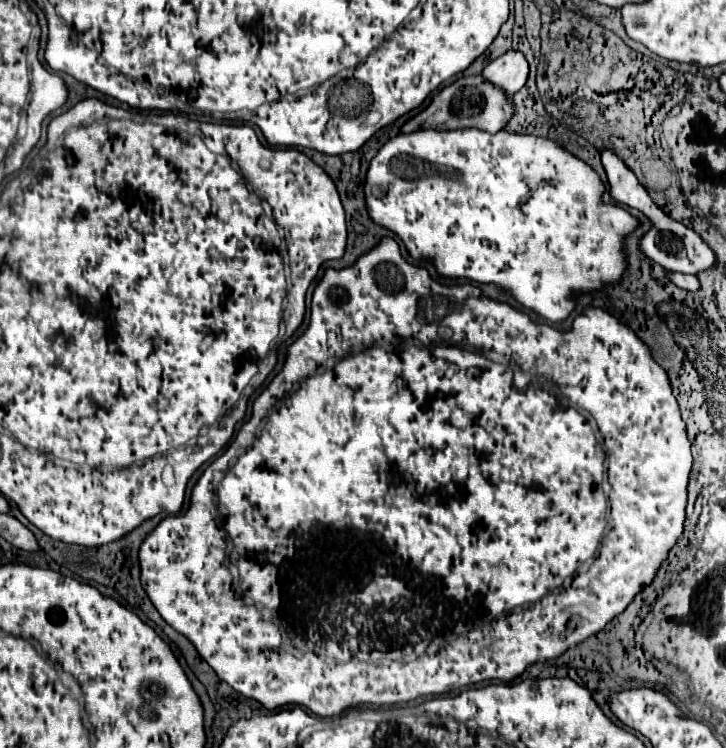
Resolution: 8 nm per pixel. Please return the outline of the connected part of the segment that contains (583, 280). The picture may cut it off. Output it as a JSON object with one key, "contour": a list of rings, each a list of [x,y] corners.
{"contour":[[[476,128],[448,130],[448,132],[420,130],[412,134],[398,134],[390,142],[386,142],[384,148],[374,156],[366,174],[366,204],[368,204],[372,220],[396,232],[404,240],[408,252],[414,258],[432,258],[436,264],[436,270],[448,278],[470,278],[482,284],[496,282],[498,286],[510,290],[520,304],[524,304],[526,308],[538,312],[540,316],[552,322],[560,322],[572,312],[574,308],[574,302],[570,302],[572,292],[598,290],[604,284],[618,282],[620,274],[626,268],[624,252],[622,252],[622,238],[630,234],[638,226],[638,222],[626,210],[612,204],[604,204],[602,192],[604,192],[604,184],[598,178],[598,174],[586,162],[578,160],[576,156],[572,156],[570,152],[554,144],[552,140],[536,138],[528,134],[512,134],[512,132],[488,134]]]}

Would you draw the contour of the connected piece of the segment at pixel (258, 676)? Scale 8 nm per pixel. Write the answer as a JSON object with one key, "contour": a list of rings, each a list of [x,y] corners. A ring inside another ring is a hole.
{"contour":[[[382,238],[382,240],[380,240],[380,242],[378,242],[378,244],[376,244],[376,246],[374,246],[374,248],[372,248],[372,250],[368,250],[368,252],[366,252],[366,254],[362,254],[362,256],[360,256],[360,258],[358,258],[358,260],[356,260],[356,264],[354,264],[354,266],[348,266],[348,268],[340,268],[340,270],[334,270],[334,268],[326,268],[326,272],[324,272],[324,276],[322,276],[322,278],[320,278],[320,282],[318,282],[318,284],[316,284],[316,288],[314,288],[314,294],[312,294],[312,312],[310,312],[310,324],[308,324],[308,328],[306,328],[306,332],[304,332],[304,334],[302,334],[302,336],[300,336],[300,338],[298,338],[298,340],[296,340],[296,342],[294,342],[294,344],[290,344],[290,346],[288,346],[288,348],[286,348],[286,362],[284,362],[284,368],[282,368],[282,372],[280,372],[280,374],[278,374],[278,376],[276,376],[276,378],[274,378],[274,382],[272,382],[272,384],[270,384],[270,386],[268,386],[268,388],[272,388],[272,390],[276,390],[276,388],[280,388],[280,390],[284,390],[284,394],[280,394],[280,396],[278,396],[278,398],[276,398],[276,396],[270,396],[270,395],[269,395],[269,394],[266,394],[266,395],[264,395],[264,393],[261,393],[261,394],[260,394],[260,396],[258,396],[258,397],[257,397],[257,398],[256,398],[256,399],[255,399],[255,401],[254,401],[254,404],[253,404],[253,409],[252,409],[252,415],[251,415],[251,417],[250,417],[250,419],[249,419],[249,420],[246,420],[246,421],[245,421],[245,422],[244,422],[244,424],[243,424],[243,425],[242,425],[242,427],[241,427],[241,428],[240,428],[240,430],[239,430],[239,431],[238,431],[238,432],[237,432],[237,435],[236,435],[236,437],[235,437],[235,439],[234,439],[234,440],[233,440],[233,442],[232,442],[232,443],[231,443],[231,444],[230,444],[230,445],[229,445],[229,446],[228,446],[228,447],[227,447],[227,449],[226,449],[226,450],[225,450],[225,451],[226,451],[226,452],[224,452],[224,453],[223,453],[223,454],[221,454],[221,455],[220,455],[220,456],[218,456],[218,457],[217,457],[217,458],[216,458],[216,459],[215,459],[215,460],[214,460],[214,461],[213,461],[213,462],[212,462],[212,463],[211,463],[211,464],[210,464],[210,465],[209,465],[209,466],[208,466],[208,467],[207,467],[207,468],[206,468],[206,470],[205,470],[205,471],[204,471],[204,472],[203,472],[203,474],[202,474],[202,476],[201,476],[201,477],[200,477],[200,478],[199,478],[199,480],[198,480],[198,481],[197,481],[197,483],[196,483],[196,484],[195,484],[195,485],[194,485],[194,487],[193,487],[193,490],[192,490],[192,496],[191,496],[191,500],[190,500],[190,506],[188,506],[188,510],[186,510],[186,512],[184,512],[184,514],[182,514],[182,516],[168,516],[168,518],[162,518],[162,520],[160,520],[160,524],[158,524],[158,526],[156,526],[156,528],[154,528],[154,530],[152,530],[152,532],[150,532],[150,534],[148,534],[148,536],[146,536],[146,540],[144,540],[144,542],[142,542],[142,546],[140,546],[140,552],[138,552],[138,560],[140,560],[140,568],[142,568],[142,586],[144,586],[144,590],[146,590],[146,594],[148,594],[148,598],[150,598],[150,600],[152,600],[152,604],[154,604],[154,608],[156,608],[156,610],[158,610],[158,612],[160,612],[160,616],[162,616],[162,618],[164,618],[164,620],[166,620],[166,622],[168,622],[168,624],[170,624],[170,626],[172,626],[172,628],[174,628],[174,630],[176,630],[176,632],[180,632],[180,634],[184,634],[184,636],[186,636],[186,638],[188,638],[188,640],[190,640],[190,642],[192,642],[192,644],[194,644],[194,648],[196,648],[196,650],[198,650],[198,654],[200,654],[200,656],[202,656],[202,658],[204,658],[204,660],[206,660],[206,662],[208,662],[208,664],[210,664],[210,666],[212,666],[212,670],[214,670],[214,672],[216,672],[216,674],[218,674],[218,676],[220,676],[220,678],[222,678],[222,680],[224,680],[224,682],[228,682],[228,684],[230,684],[230,686],[232,686],[232,688],[236,688],[236,690],[238,690],[238,692],[240,692],[240,694],[244,694],[244,696],[246,696],[246,698],[254,698],[254,700],[258,700],[258,702],[260,702],[260,704],[262,704],[262,706],[264,706],[264,708],[268,708],[268,710],[274,710],[274,708],[278,708],[278,706],[284,706],[284,704],[298,704],[298,706],[304,706],[304,708],[308,708],[308,710],[309,710],[309,711],[310,711],[310,712],[311,712],[311,713],[313,713],[313,714],[314,714],[314,715],[318,715],[318,716],[319,716],[319,717],[321,717],[321,718],[325,718],[325,717],[335,717],[335,716],[338,716],[338,715],[339,715],[339,714],[340,714],[340,713],[341,713],[341,714],[342,714],[342,713],[343,713],[343,712],[344,712],[344,710],[346,710],[346,709],[347,709],[347,708],[349,708],[349,707],[351,707],[351,706],[354,706],[354,707],[357,707],[357,706],[368,706],[368,705],[371,705],[371,706],[373,706],[373,707],[376,707],[376,708],[378,708],[378,707],[391,707],[391,706],[394,706],[394,705],[396,705],[396,704],[397,704],[397,705],[398,705],[398,704],[402,704],[402,703],[409,703],[409,702],[411,702],[411,701],[413,701],[413,700],[414,700],[414,698],[418,698],[418,696],[432,696],[432,694],[448,694],[448,692],[452,692],[452,690],[460,690],[460,688],[464,688],[464,686],[474,686],[474,684],[480,684],[480,682],[484,682],[484,680],[494,680],[494,678],[498,678],[498,680],[502,680],[502,682],[510,682],[510,680],[514,680],[514,678],[518,678],[518,676],[520,676],[520,674],[522,674],[522,672],[524,672],[524,670],[526,670],[526,668],[528,668],[528,666],[530,666],[530,664],[534,664],[534,662],[540,662],[540,660],[550,660],[550,658],[558,658],[558,656],[562,656],[562,654],[564,654],[564,652],[566,652],[566,650],[568,650],[568,648],[572,648],[572,646],[576,646],[576,644],[580,644],[580,642],[584,642],[584,640],[586,640],[586,638],[590,638],[590,636],[596,636],[596,634],[598,634],[598,632],[600,632],[600,630],[604,630],[604,626],[606,626],[606,624],[608,624],[608,622],[610,622],[610,620],[612,620],[612,618],[616,618],[616,616],[618,616],[618,614],[622,614],[622,612],[624,612],[624,610],[626,610],[626,606],[628,606],[628,604],[630,604],[630,602],[632,602],[632,600],[634,600],[634,598],[636,598],[636,596],[638,596],[638,594],[640,594],[640,592],[642,592],[642,590],[644,590],[644,588],[646,588],[646,586],[650,586],[650,584],[652,584],[652,582],[654,582],[654,578],[656,578],[656,574],[658,574],[658,570],[660,570],[660,566],[662,566],[662,562],[664,562],[664,560],[666,560],[666,558],[668,558],[668,552],[670,552],[670,550],[672,550],[672,548],[674,548],[674,546],[676,546],[676,542],[678,542],[678,538],[680,538],[680,536],[682,536],[682,532],[684,532],[684,520],[686,520],[686,500],[688,500],[688,490],[686,490],[686,488],[688,488],[688,480],[690,480],[690,474],[692,474],[692,466],[694,466],[694,458],[692,458],[692,442],[690,442],[690,438],[688,438],[688,434],[686,434],[686,424],[684,424],[684,420],[682,420],[682,416],[680,416],[680,406],[678,406],[678,402],[676,402],[676,396],[674,396],[674,394],[672,394],[672,384],[670,384],[670,382],[668,382],[668,372],[664,372],[664,370],[662,370],[662,366],[660,366],[660,364],[658,364],[658,362],[654,362],[654,358],[652,358],[652,350],[648,350],[648,346],[644,346],[644,342],[640,342],[640,338],[638,338],[638,336],[636,336],[636,332],[634,332],[634,330],[628,330],[628,326],[624,326],[624,322],[620,322],[620,318],[612,318],[612,314],[608,314],[608,312],[606,312],[606,310],[600,310],[600,308],[596,308],[596,306],[586,306],[586,308],[584,308],[584,310],[582,310],[582,316],[578,316],[578,318],[576,318],[576,322],[572,322],[572,328],[570,328],[570,330],[556,330],[556,328],[552,328],[552,326],[548,326],[548,330],[544,330],[544,328],[542,328],[542,324],[536,324],[536,322],[534,322],[534,320],[532,320],[532,318],[530,318],[530,316],[528,316],[528,314],[526,314],[526,312],[522,312],[522,310],[518,310],[518,308],[514,308],[514,306],[510,306],[510,304],[508,304],[508,302],[498,302],[498,300],[490,300],[490,298],[486,298],[486,296],[482,296],[482,292],[480,292],[480,288],[476,288],[476,286],[468,286],[468,284],[442,284],[442,282],[436,282],[436,280],[434,280],[434,278],[432,278],[432,276],[430,276],[430,274],[428,274],[428,270],[426,270],[426,268],[422,268],[422,266],[412,266],[412,264],[408,264],[408,262],[406,262],[406,260],[404,260],[404,256],[402,256],[402,252],[400,252],[400,248],[398,248],[398,244],[396,244],[396,240],[394,240],[394,238]],[[388,344],[394,344],[394,348],[392,348],[392,350],[390,350],[390,348],[388,348]],[[480,348],[484,348],[484,350],[486,350],[486,352],[498,352],[498,354],[502,354],[502,356],[504,356],[504,358],[506,358],[506,362],[494,362],[494,360],[492,360],[492,358],[490,358],[490,356],[488,356],[488,354],[486,354],[486,352],[484,352],[484,350],[480,350]],[[275,403],[276,403],[276,410],[272,410],[272,414],[268,414],[268,420],[266,420],[266,424],[264,424],[264,426],[262,426],[262,430],[260,430],[260,434],[258,434],[258,436],[256,436],[256,432],[250,432],[250,430],[254,430],[254,428],[252,428],[252,426],[256,426],[256,429],[258,429],[258,427],[259,427],[259,425],[260,425],[260,424],[261,424],[261,421],[262,421],[262,418],[264,418],[264,417],[265,417],[265,416],[266,416],[266,415],[267,415],[267,413],[268,413],[268,412],[269,412],[269,411],[270,411],[270,410],[271,410],[271,409],[272,409],[272,408],[273,408],[273,406],[274,406],[274,405],[275,405]],[[576,408],[582,408],[582,410],[588,410],[588,412],[590,412],[590,414],[592,414],[592,416],[594,416],[594,420],[596,420],[596,424],[598,424],[598,430],[600,430],[600,434],[602,434],[602,438],[604,438],[604,444],[606,444],[606,450],[608,450],[608,456],[606,456],[606,454],[604,454],[604,448],[602,448],[602,446],[600,446],[600,442],[598,442],[598,440],[596,440],[596,434],[594,434],[594,430],[592,430],[592,426],[590,426],[590,422],[588,422],[588,420],[586,420],[586,418],[584,418],[584,416],[582,416],[582,414],[580,414],[580,412],[578,412],[578,410],[576,410]],[[236,457],[237,457],[237,458],[238,458],[238,460],[236,460],[236,466],[232,466],[232,470],[228,470],[228,468],[229,468],[229,462],[230,462],[230,460],[231,460],[231,459],[232,459],[232,458],[236,458]],[[606,460],[608,460],[608,480],[610,480],[610,484],[612,484],[612,492],[610,492],[610,518],[608,518],[608,522],[606,522],[606,510],[608,510],[608,500],[606,500],[606,496],[604,496],[604,492],[602,492],[602,480],[604,480],[604,474],[606,474],[606,466],[604,466],[604,462],[606,462]],[[214,469],[222,469],[222,472],[226,472],[226,474],[224,474],[224,478],[222,478],[222,482],[220,482],[220,484],[218,484],[218,486],[216,486],[216,496],[218,496],[218,520],[220,520],[220,526],[217,526],[217,525],[216,525],[216,520],[217,520],[217,507],[216,507],[216,502],[214,502],[214,500],[216,500],[216,498],[215,498],[215,490],[214,490],[214,488],[213,488],[213,486],[212,486],[212,483],[211,483],[211,482],[212,482],[212,479],[213,479],[213,473],[214,473]],[[394,480],[400,480],[400,488],[396,488],[396,484],[394,484]],[[225,530],[226,530],[226,532],[228,532],[228,536],[230,536],[230,540],[232,540],[232,544],[234,544],[234,550],[236,550],[236,552],[242,552],[242,556],[244,556],[244,558],[240,558],[240,560],[238,560],[238,558],[236,558],[236,564],[238,564],[238,570],[240,570],[240,592],[242,592],[242,594],[244,594],[244,596],[246,596],[246,598],[250,598],[250,600],[246,600],[246,598],[238,598],[238,596],[236,596],[236,594],[234,594],[234,590],[232,590],[232,576],[230,576],[230,571],[229,571],[229,568],[228,568],[228,564],[229,564],[229,557],[228,557],[228,556],[226,556],[226,540],[227,540],[227,539],[226,539],[226,532],[225,532]],[[594,558],[596,558],[596,562],[594,562],[594,564],[592,564],[592,568],[590,568],[590,570],[588,570],[588,572],[586,572],[586,574],[582,574],[582,576],[580,576],[580,574],[578,574],[578,568],[580,568],[580,566],[582,566],[582,564],[586,564],[586,562],[588,562],[588,560],[594,560]],[[568,578],[570,578],[570,580],[572,580],[572,586],[568,586],[568,588],[566,588],[566,596],[562,596],[562,594],[564,594],[564,584],[566,584],[566,580],[568,580]],[[260,610],[268,610],[268,616],[262,616],[262,612],[260,612]],[[302,652],[306,652],[306,654],[304,654],[304,662],[308,662],[308,666],[312,666],[312,670],[302,670],[302,668],[304,668],[304,662],[302,662]]]}

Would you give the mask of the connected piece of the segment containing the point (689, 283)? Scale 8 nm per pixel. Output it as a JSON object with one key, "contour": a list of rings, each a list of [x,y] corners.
{"contour":[[[666,272],[668,280],[674,282],[678,288],[684,288],[684,290],[698,290],[700,284],[698,284],[698,278],[696,276],[690,276],[690,274],[676,274],[676,272]]]}

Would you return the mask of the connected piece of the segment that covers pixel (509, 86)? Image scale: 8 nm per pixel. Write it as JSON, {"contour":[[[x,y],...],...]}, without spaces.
{"contour":[[[506,52],[500,58],[492,60],[484,70],[482,70],[484,80],[488,80],[492,86],[508,94],[512,98],[516,92],[520,92],[526,84],[528,78],[528,62],[520,52]]]}

